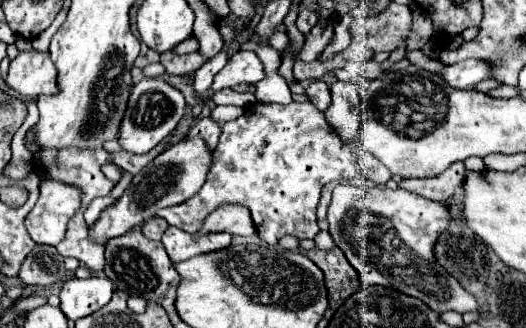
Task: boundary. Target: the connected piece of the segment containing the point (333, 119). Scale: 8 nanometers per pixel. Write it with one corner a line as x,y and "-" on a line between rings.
334,82
332,90
332,106
324,112
326,122
334,130
336,136
346,140
356,140
360,128
360,84
352,82

